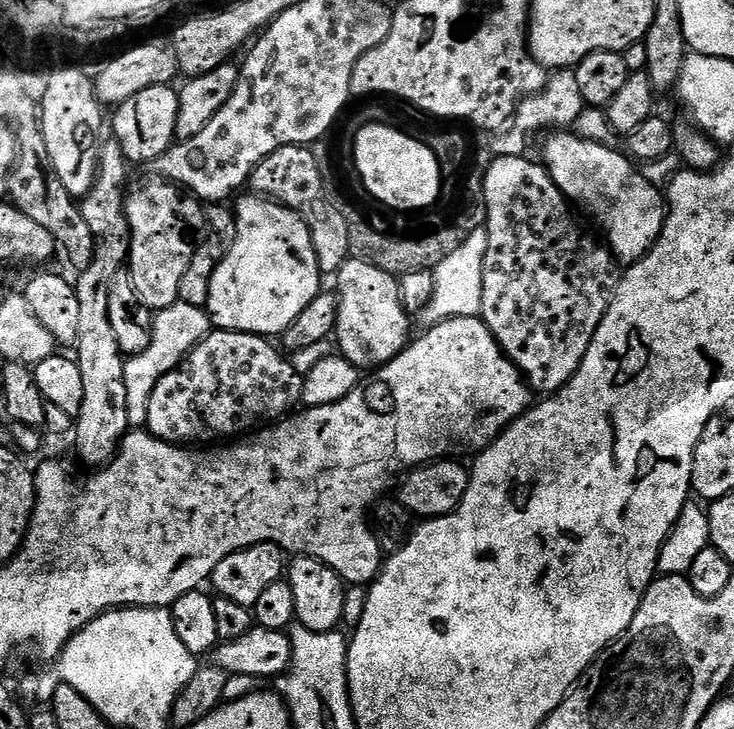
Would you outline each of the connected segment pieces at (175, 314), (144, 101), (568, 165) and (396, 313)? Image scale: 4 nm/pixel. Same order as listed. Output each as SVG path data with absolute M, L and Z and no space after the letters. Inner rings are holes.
M176 301L163 311L155 313L152 322L150 346L142 354L129 357L124 363L127 398L127 416L131 427L142 428L148 421L150 394L158 382L188 356L190 350L211 331L211 317L205 309Z
M172 84L146 86L146 90L138 90L134 98L126 98L115 105L110 116L110 132L118 144L122 146L122 154L133 165L151 165L168 148L177 143L176 127L178 126L179 91Z
M553 131L544 144L543 163L569 201L573 205L581 204L600 223L603 239L617 261L625 260L625 265L631 266L651 250L660 236L666 215L665 197L623 151L615 152L596 140L583 140L574 133Z
M349 260L335 273L336 288L336 331L334 344L338 347L339 355L349 360L358 370L375 370L390 362L403 348L410 343L408 336L408 320L410 313L402 306L400 297L400 282L397 277L391 276L386 270L378 270L378 266L370 266L370 262Z

